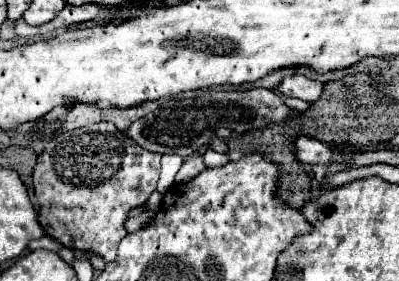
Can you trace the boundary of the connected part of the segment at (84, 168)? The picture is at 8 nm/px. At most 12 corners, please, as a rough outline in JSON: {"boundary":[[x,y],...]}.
{"boundary":[[112,123],[56,135],[34,165],[38,221],[116,259],[160,153]]}

